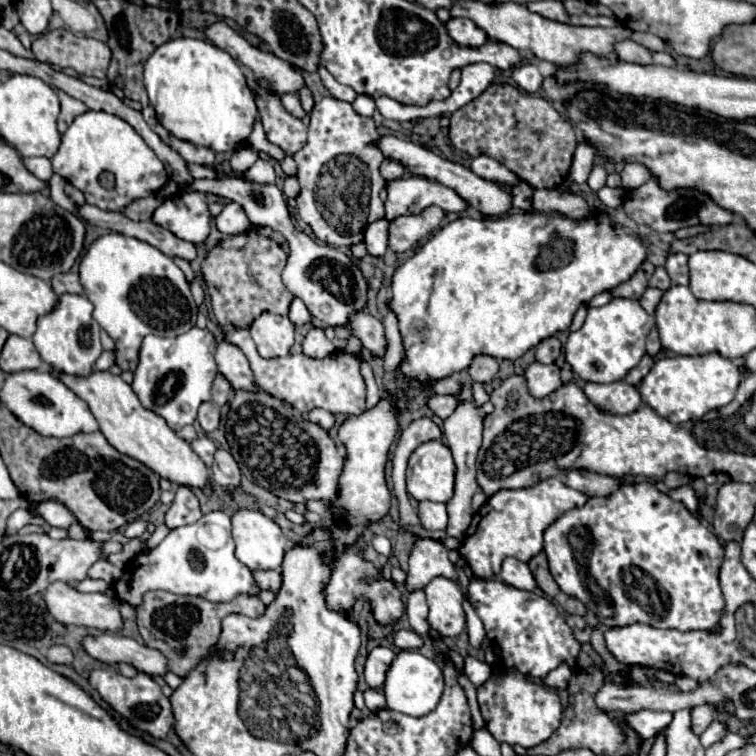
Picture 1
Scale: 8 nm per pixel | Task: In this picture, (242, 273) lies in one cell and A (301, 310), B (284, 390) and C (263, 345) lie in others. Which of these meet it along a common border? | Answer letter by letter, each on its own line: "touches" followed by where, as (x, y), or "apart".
A: touches (289, 306)
B: touches (233, 326)
C: touches (267, 311)

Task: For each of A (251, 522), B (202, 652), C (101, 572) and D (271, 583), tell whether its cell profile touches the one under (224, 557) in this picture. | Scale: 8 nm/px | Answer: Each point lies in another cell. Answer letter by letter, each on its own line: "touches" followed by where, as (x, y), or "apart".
A: touches (235, 548)
B: touches (194, 595)
C: touches (118, 578)
D: touches (254, 580)

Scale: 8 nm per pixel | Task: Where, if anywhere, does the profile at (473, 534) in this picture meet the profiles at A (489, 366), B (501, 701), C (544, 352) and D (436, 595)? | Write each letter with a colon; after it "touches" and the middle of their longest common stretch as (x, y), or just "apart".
A: apart
B: apart
C: apart
D: apart

